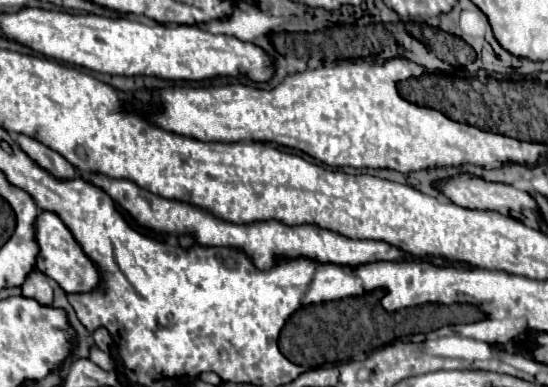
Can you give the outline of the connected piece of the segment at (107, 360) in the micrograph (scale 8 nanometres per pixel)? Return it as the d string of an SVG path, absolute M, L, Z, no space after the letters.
M92 349L92 351L90 351L90 359L92 359L100 369L104 369L104 371L114 371L114 369L116 369L112 355L110 355L110 353L104 353L104 351L100 351L100 349Z

